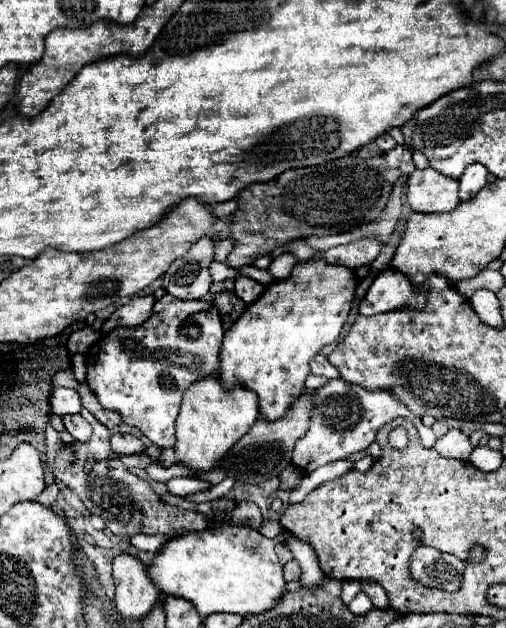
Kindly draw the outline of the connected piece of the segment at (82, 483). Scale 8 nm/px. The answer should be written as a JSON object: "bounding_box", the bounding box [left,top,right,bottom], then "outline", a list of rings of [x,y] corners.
{"bounding_box":[55,443,211,537],"outline":[[[71,443],[65,451],[55,459],[55,477],[67,483],[85,503],[85,507],[99,515],[105,527],[113,535],[133,537],[137,533],[145,535],[181,535],[187,531],[205,531],[211,527],[211,521],[203,513],[195,511],[181,511],[169,503],[163,503],[159,495],[151,489],[151,485],[135,475],[131,475],[119,459],[107,459],[93,465],[91,471],[85,473],[83,465],[87,459],[87,445],[85,443]]]}

